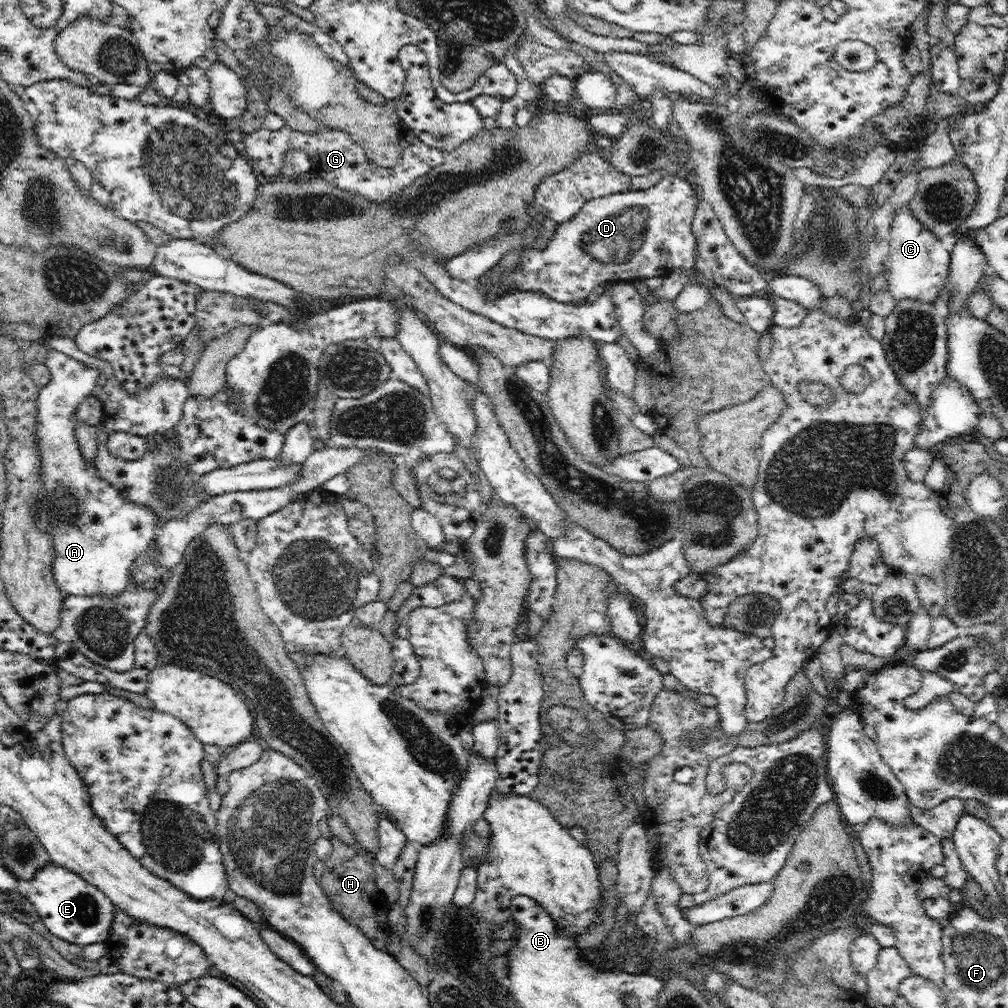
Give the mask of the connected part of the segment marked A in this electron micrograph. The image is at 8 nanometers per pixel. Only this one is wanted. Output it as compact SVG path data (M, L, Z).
M48 349L46 354L45 363L46 367L52 375L50 381L43 387L39 388L39 395L37 398L37 409L38 409L38 427L37 427L37 444L40 445L40 451L42 451L42 481L44 481L44 492L42 498L38 496L38 501L34 504L34 511L36 511L36 525L40 527L40 531L44 531L46 535L52 537L52 544L54 545L54 558L52 562L53 578L56 584L60 587L60 590L65 595L76 595L76 596L120 596L126 586L131 580L131 565L134 564L136 558L141 555L147 546L154 539L154 529L156 524L160 520L157 518L157 514L153 514L147 506L136 506L133 502L128 502L122 498L119 490L116 490L111 484L108 484L104 479L100 478L96 472L95 466L85 462L81 456L80 448L75 435L77 420L75 420L75 410L80 406L81 402L87 397L92 395L92 389L95 388L95 382L97 381L100 371L84 365L82 362L77 362L74 358L68 357L62 352Z

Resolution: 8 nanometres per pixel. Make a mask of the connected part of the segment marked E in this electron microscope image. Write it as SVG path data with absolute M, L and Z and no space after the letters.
M52 862L44 868L40 868L34 878L30 880L30 890L26 894L37 914L47 926L47 929L56 937L64 939L75 945L82 947L87 944L108 941L108 936L112 932L112 923L115 918L115 907L113 902L97 886L86 882L79 874L56 865Z

